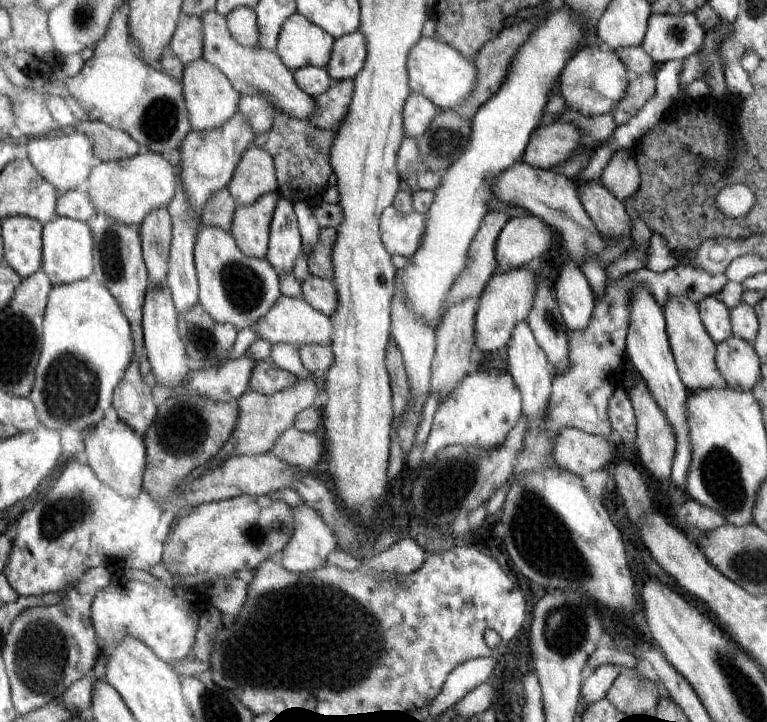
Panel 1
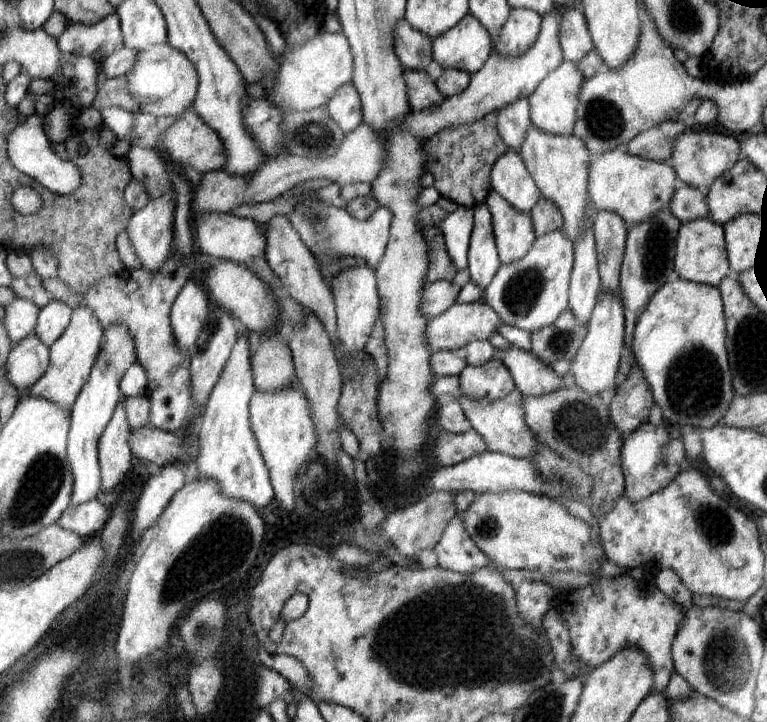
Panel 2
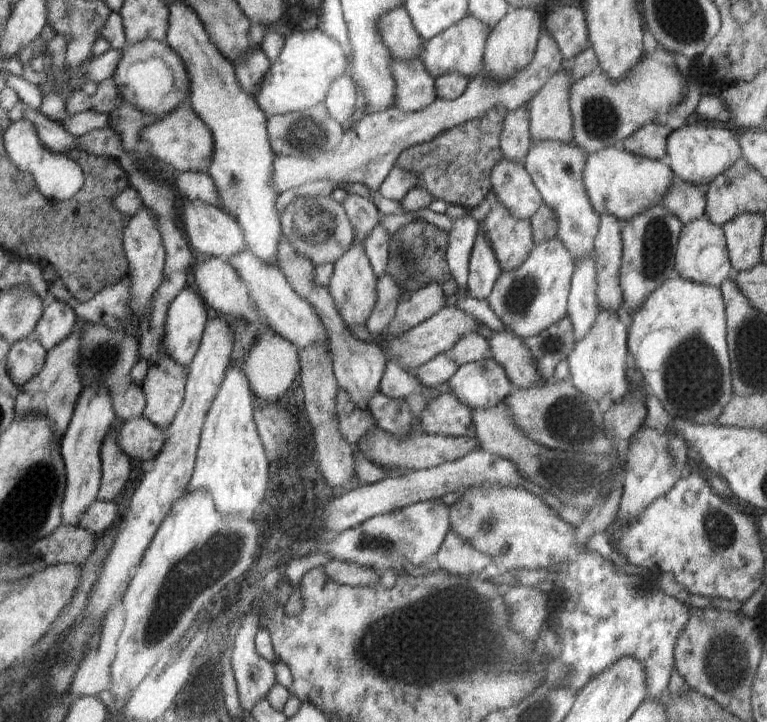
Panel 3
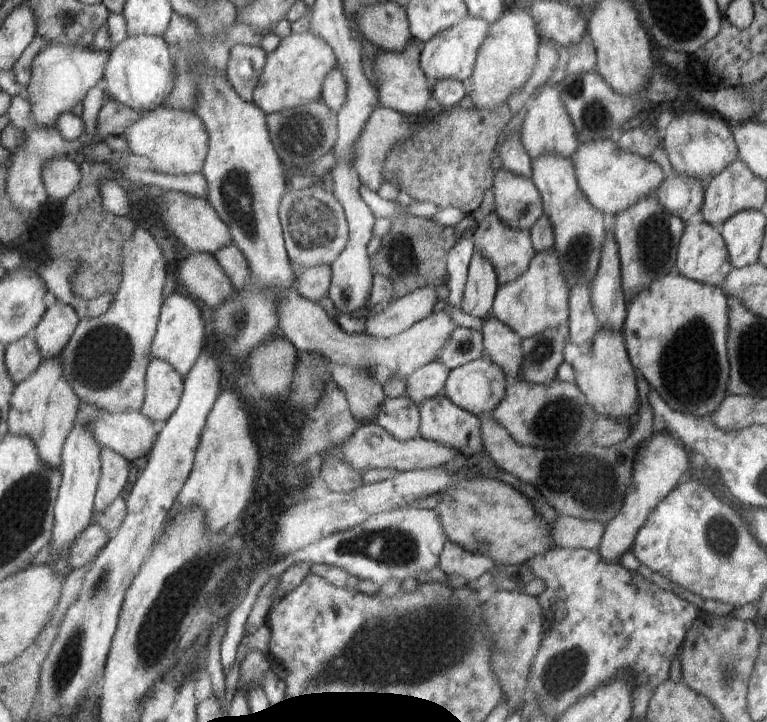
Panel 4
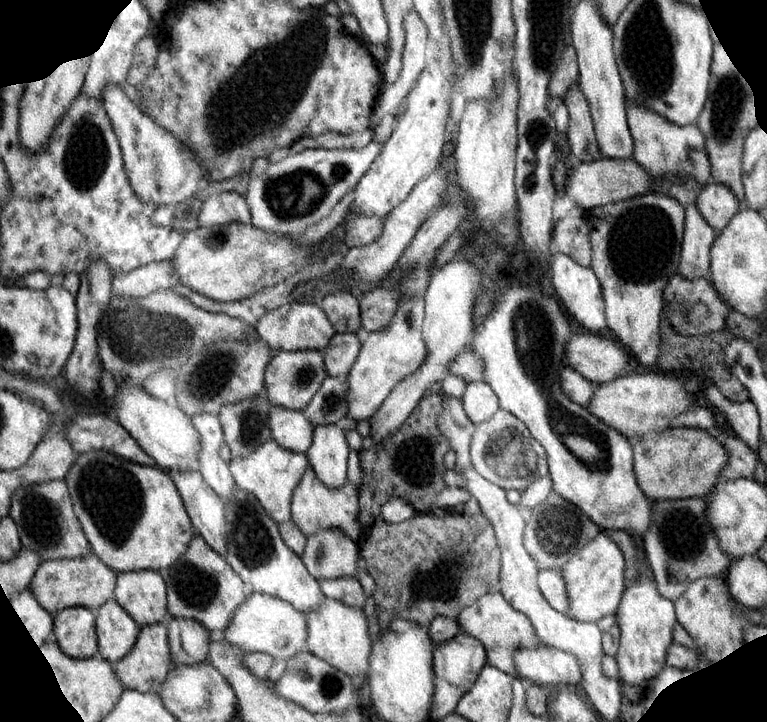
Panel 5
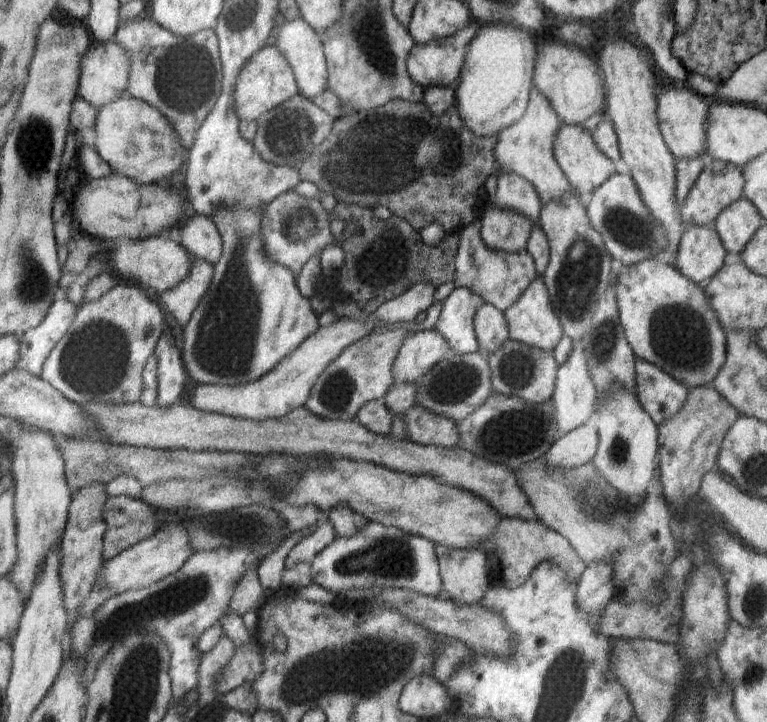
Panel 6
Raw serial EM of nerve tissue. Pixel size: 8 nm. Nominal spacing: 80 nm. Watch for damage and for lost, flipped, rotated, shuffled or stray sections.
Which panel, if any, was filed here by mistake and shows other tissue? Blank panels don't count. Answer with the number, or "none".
none

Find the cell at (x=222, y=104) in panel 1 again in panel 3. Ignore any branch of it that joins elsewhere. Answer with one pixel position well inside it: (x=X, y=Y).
(x=552, y=120)

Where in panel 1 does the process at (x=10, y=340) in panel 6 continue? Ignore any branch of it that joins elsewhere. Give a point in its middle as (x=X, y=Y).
(x=736, y=363)

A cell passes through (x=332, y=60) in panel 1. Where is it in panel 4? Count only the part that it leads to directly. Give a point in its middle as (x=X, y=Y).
(x=387, y=26)

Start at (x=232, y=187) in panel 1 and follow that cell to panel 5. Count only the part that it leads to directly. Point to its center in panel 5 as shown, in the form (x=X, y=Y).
(x=330, y=555)

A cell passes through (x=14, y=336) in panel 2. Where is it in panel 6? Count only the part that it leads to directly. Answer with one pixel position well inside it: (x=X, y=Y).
(x=19, y=271)

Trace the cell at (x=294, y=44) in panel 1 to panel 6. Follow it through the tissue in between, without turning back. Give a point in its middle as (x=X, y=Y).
(x=435, y=65)

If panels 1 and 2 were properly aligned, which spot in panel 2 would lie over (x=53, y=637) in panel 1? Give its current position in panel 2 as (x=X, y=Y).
(x=713, y=637)

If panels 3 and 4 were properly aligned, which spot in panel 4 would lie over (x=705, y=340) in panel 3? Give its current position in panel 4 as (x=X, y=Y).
(x=705, y=340)

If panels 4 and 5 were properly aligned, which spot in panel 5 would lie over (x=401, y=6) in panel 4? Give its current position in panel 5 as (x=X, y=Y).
(x=520, y=689)

